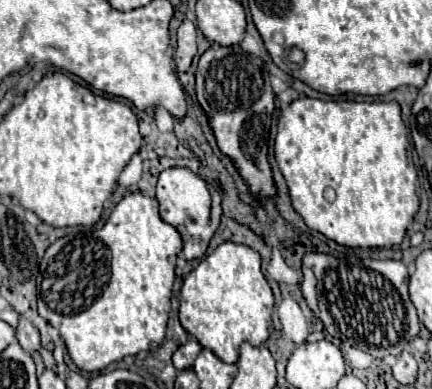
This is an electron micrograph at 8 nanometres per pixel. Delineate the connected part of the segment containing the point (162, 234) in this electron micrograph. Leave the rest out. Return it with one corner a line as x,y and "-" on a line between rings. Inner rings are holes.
142,192
126,194
102,228
82,228
58,238
40,262
38,314
58,328
72,362
84,372
100,372
108,364
156,348
166,336
176,256
182,236
158,214
158,202

